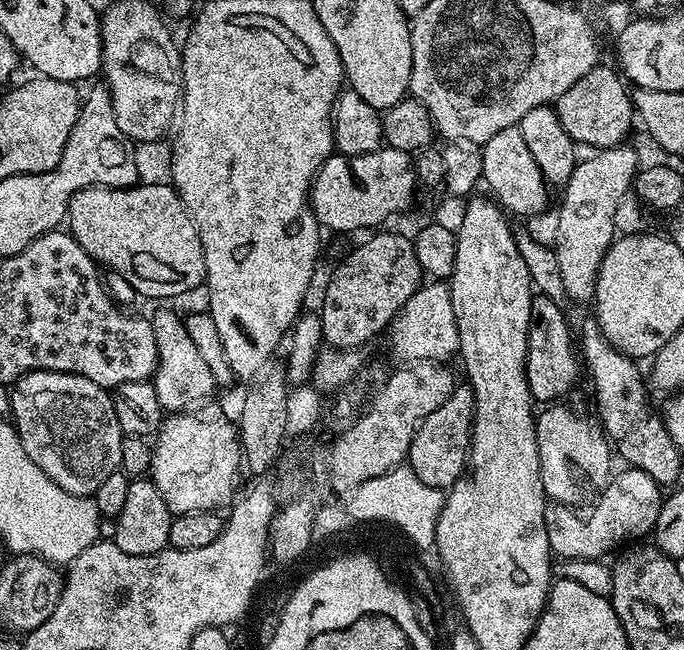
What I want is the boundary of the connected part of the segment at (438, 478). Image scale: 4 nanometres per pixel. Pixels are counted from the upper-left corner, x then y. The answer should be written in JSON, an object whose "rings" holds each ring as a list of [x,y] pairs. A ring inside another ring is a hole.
{"rings":[[[457,386],[450,398],[442,406],[438,406],[438,410],[434,410],[434,414],[430,414],[414,434],[412,444],[408,448],[406,464],[414,470],[414,474],[418,474],[418,478],[422,478],[422,482],[426,482],[426,486],[447,490],[465,475],[470,464],[472,424],[476,420],[476,408],[476,396],[472,393],[471,387]]]}

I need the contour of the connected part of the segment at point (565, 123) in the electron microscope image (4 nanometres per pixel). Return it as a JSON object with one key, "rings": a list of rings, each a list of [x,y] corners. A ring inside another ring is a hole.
{"rings":[[[597,66],[590,70],[590,74],[584,74],[566,90],[554,102],[554,109],[558,122],[562,124],[562,130],[578,146],[589,144],[592,150],[603,148],[615,148],[625,139],[628,127],[634,120],[632,97],[621,73],[615,67],[604,68]]]}

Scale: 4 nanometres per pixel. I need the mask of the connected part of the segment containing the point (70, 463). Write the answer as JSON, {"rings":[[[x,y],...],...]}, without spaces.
{"rings":[[[29,370],[18,377],[11,385],[11,419],[16,432],[21,438],[22,446],[45,473],[58,484],[74,495],[94,494],[110,474],[121,467],[120,459],[124,456],[126,437],[120,429],[118,414],[109,389],[100,387],[84,376],[71,374],[53,374],[47,370]]]}

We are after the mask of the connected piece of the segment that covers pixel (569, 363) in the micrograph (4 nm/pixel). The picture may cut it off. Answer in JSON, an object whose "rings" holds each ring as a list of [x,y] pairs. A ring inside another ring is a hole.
{"rings":[[[540,296],[530,304],[528,330],[528,361],[524,367],[528,375],[528,389],[533,401],[560,402],[582,376],[582,360],[574,343],[574,332],[568,329],[564,312],[548,296]]]}

